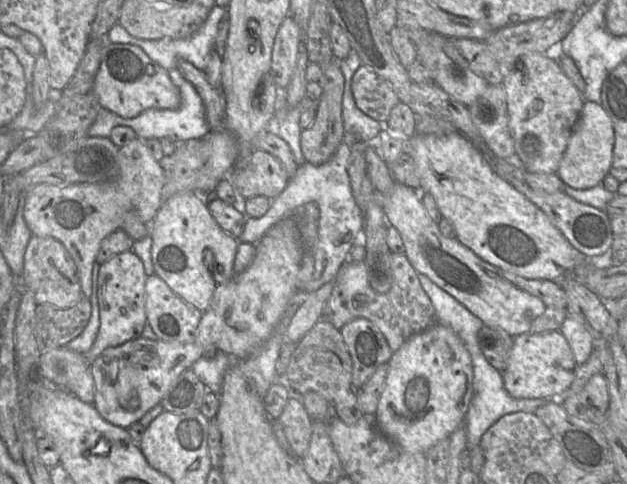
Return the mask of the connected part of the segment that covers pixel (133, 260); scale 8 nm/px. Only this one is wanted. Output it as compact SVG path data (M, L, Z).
M132 251L112 256L100 264L97 277L97 300L100 326L91 348L83 355L92 363L106 348L120 346L141 337L147 323L146 284L147 274L142 261Z

